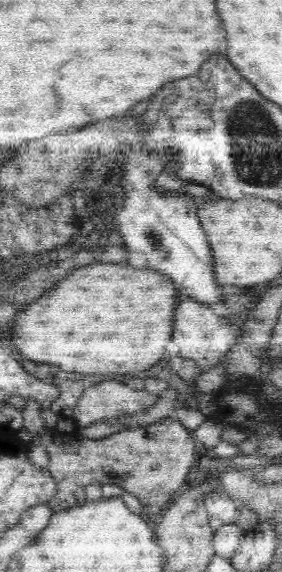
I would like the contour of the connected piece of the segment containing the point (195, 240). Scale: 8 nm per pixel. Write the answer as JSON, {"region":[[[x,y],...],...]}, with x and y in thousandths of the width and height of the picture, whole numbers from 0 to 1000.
{"region":[[[440,257],[447,273],[429,276],[440,295],[440,308],[429,313],[422,330],[429,350],[443,350],[440,358],[401,378],[415,406],[433,413],[436,427],[457,439],[500,441],[521,448],[521,465],[564,474],[574,481],[596,483],[628,502],[628,507],[656,517],[681,521],[691,528],[709,528],[734,535],[791,528],[791,507],[784,498],[762,491],[755,477],[755,446],[741,432],[741,418],[727,413],[727,404],[713,397],[702,378],[695,351],[652,337],[582,337],[550,329],[546,315],[592,295],[592,273],[550,273],[525,267],[500,257]]]}

